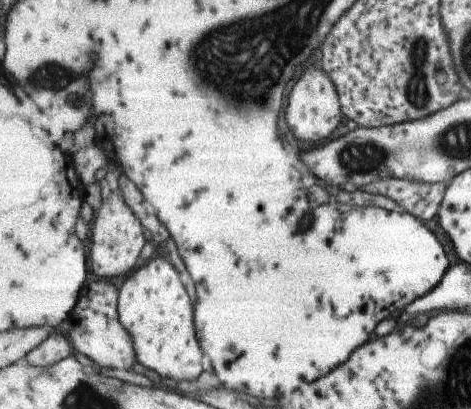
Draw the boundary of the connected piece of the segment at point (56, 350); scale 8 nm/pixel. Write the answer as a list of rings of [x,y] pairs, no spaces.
[[[67,334],[50,335],[38,348],[27,356],[27,362],[38,366],[50,366],[74,354]]]

